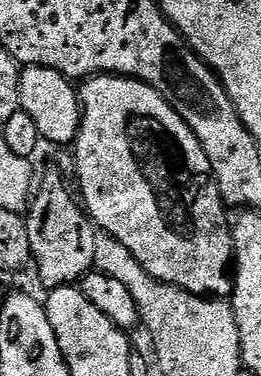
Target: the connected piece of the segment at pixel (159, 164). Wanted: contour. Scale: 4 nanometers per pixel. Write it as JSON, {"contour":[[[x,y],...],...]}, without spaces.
{"contour":[[[100,76],[89,77],[81,85],[80,99],[84,115],[82,126],[78,131],[78,139],[72,145],[74,156],[78,159],[78,174],[82,178],[81,199],[91,220],[99,229],[111,232],[118,239],[121,247],[130,249],[135,260],[141,264],[150,276],[161,280],[163,284],[171,284],[173,288],[182,288],[193,296],[207,298],[226,298],[232,292],[232,265],[235,263],[234,230],[232,216],[226,213],[228,201],[222,194],[222,187],[218,184],[218,178],[214,170],[214,162],[206,152],[206,147],[198,140],[198,135],[190,128],[190,122],[185,115],[168,99],[167,93],[161,92],[151,84],[145,84],[143,80],[135,80],[132,76]]]}

